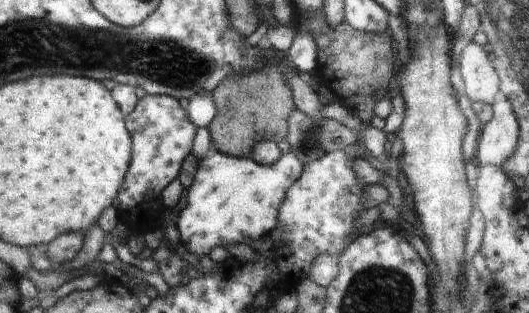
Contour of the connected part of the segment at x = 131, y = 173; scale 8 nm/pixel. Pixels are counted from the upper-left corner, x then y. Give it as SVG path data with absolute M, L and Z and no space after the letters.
M166 94L145 95L138 100L135 110L125 115L124 121L131 137L132 155L115 201L124 217L129 218L131 208L143 203L149 195L158 200L164 189L178 179L183 161L192 153L198 128L191 123L180 101Z

